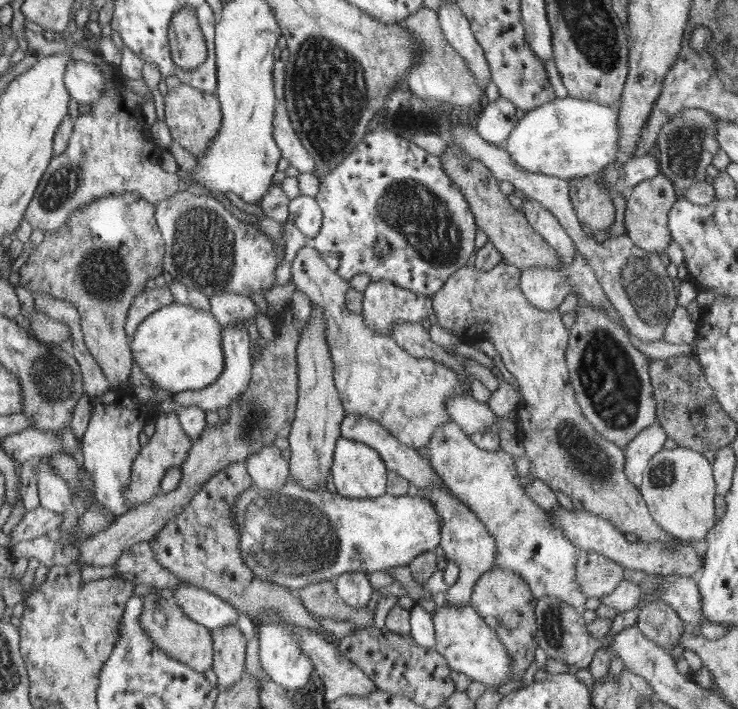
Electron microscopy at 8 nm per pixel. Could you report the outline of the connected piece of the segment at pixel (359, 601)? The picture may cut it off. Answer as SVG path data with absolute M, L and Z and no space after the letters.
M354 571L341 574L334 578L337 593L345 602L355 609L365 608L372 596L372 585L368 581L367 573Z

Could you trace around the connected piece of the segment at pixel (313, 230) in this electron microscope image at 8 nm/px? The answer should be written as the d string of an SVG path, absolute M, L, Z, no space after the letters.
M304 195L296 197L290 200L289 210L292 226L296 226L309 242L321 233L324 212L321 211L321 206L315 197Z

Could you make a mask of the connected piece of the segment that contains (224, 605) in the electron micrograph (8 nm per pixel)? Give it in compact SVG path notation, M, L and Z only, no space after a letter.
M186 583L178 585L173 592L175 602L194 622L212 630L237 625L240 613L228 599Z

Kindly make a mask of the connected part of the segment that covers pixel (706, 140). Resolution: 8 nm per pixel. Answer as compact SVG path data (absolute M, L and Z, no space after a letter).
M686 108L662 125L656 148L659 172L673 182L679 196L684 196L691 186L705 182L706 168L720 149L715 139L715 126L722 120L714 118L714 115L702 108Z

